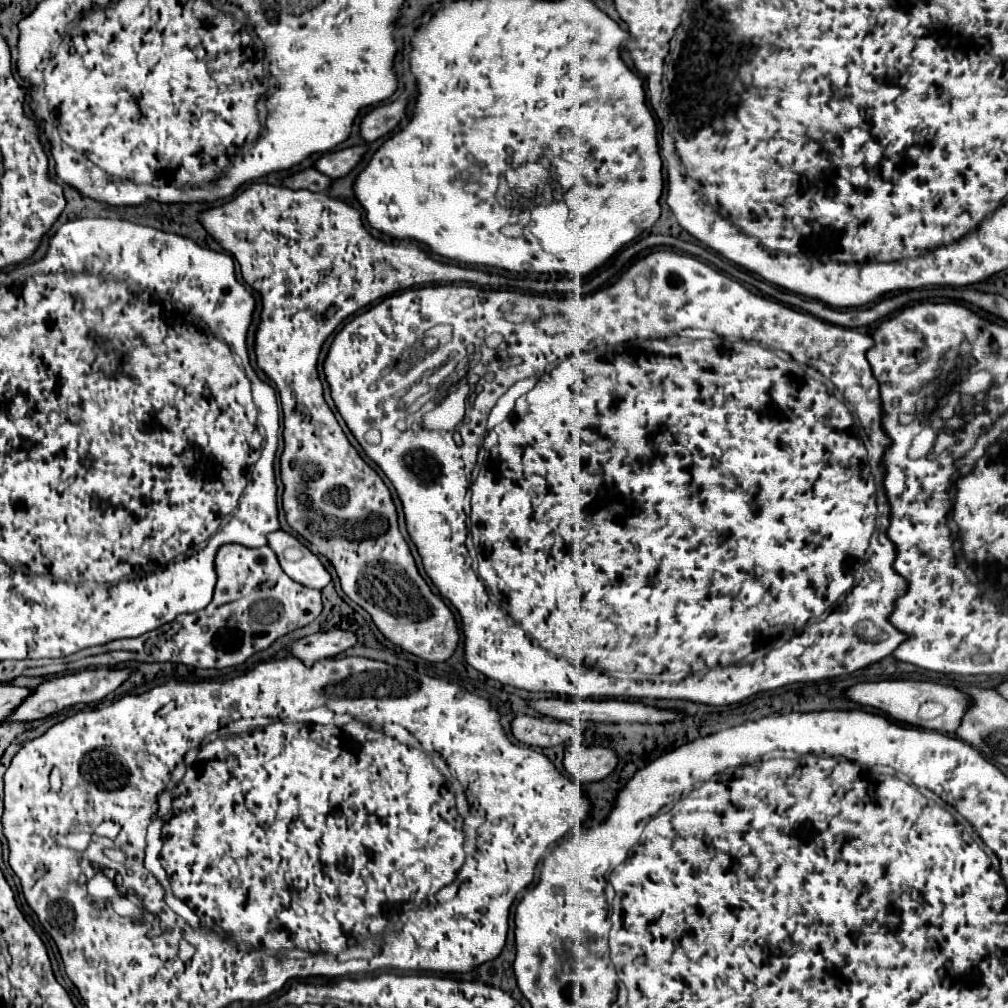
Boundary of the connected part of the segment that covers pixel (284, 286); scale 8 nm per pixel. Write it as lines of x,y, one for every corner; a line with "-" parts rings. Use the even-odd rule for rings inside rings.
253,183
231,201
203,211
199,215
199,223
227,253
237,259
245,283
261,295
261,319
255,331
255,357
259,369
275,385
283,409
283,453
279,459
279,477
283,481
281,501
289,527
309,541
319,555
325,555
331,561
345,595
371,615
371,621
387,641
429,663
447,661
459,643
455,617
441,597
435,595
419,575
409,545
397,529
397,511
391,491
383,479
359,457
339,427
333,411
325,403
323,385
317,377
317,357
323,341
345,317
381,297
401,291
403,287
409,289
429,283
467,281
491,289
507,287
547,293
547,281
513,281
505,277
491,279
491,275
485,271
433,261
411,241
379,241
365,231
357,209
339,199
331,199
325,193
305,189
293,191
279,185
-
331,305
337,305
337,309
327,313

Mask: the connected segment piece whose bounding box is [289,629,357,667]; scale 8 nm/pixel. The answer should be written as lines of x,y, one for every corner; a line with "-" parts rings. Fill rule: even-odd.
331,629
325,633
315,633
293,641
289,647
289,655
297,657
307,667
311,667
315,661
325,657
335,657
347,651
349,647
353,647
355,643
357,643
357,637
353,633

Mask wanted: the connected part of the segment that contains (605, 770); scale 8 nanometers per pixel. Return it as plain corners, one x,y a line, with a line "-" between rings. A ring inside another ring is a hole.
569,743
565,747
563,767
579,783
605,779
617,767
617,763
617,753
611,747
595,743

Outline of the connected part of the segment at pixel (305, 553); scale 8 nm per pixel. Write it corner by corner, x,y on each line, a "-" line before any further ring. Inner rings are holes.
281,529
269,533
267,547
275,551
281,569
293,581
311,589
323,589
331,583
331,575
321,565
319,557
313,555
305,545
301,545
291,533
285,533

